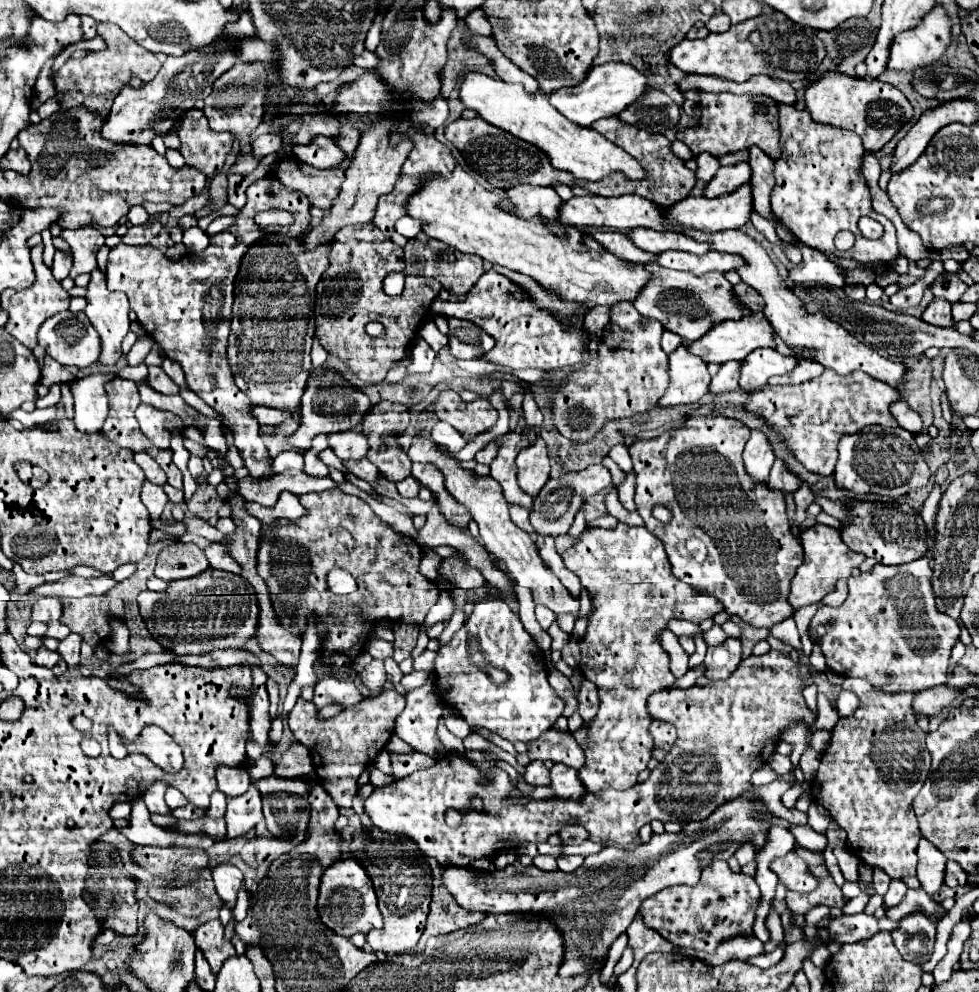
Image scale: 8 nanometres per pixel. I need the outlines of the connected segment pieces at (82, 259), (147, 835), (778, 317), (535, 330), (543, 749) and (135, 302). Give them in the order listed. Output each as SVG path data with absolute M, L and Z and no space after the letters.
M94 227L76 229L64 237L70 237L72 247L72 269L69 273L72 279L82 273L92 273L94 269L98 269L96 253L104 245L104 237Z
M142 799L132 803L132 813L130 813L130 825L120 827L120 833L136 845L152 845L166 847L166 845L176 845L183 847L200 847L208 850L215 842L206 834L181 834L166 833L164 829L154 825L150 821L150 813Z
M664 225L664 231L678 231L684 233L696 241L706 241L710 243L710 251L720 251L720 253L732 253L732 255L740 255L744 259L744 265L736 269L736 273L740 275L740 279L744 283L748 283L752 289L756 289L762 297L764 297L764 315L768 319L768 323L772 323L774 331L790 345L790 347L804 347L808 351L812 351L812 359L822 363L828 369L834 369L840 375L852 373L856 369L868 373L874 379L880 379L884 383L892 383L892 387L900 387L900 379L906 371L906 367L902 363L894 363L882 355L878 355L872 347L860 343L856 337L852 337L844 327L840 327L838 323L832 323L824 313L810 313L804 309L804 301L800 301L794 293L792 287L786 285L786 281L780 277L776 265L772 263L772 259L768 257L766 249L754 241L752 237L748 237L742 231L724 231L724 233L716 233L716 235L708 235L702 233L698 229L692 227L676 227L676 225Z
M488 271L480 277L480 283L468 293L468 299L456 301L440 301L432 303L434 311L442 311L446 315L468 319L478 327L484 327L494 339L496 347L484 355L488 361L512 367L512 369L562 369L568 365L576 365L584 357L582 335L586 333L582 327L558 323L548 311L542 311L534 305L534 301L510 279L498 275L496 271Z
M550 729L540 739L536 739L536 743L528 743L528 755L530 759L566 763L574 769L580 769L584 765L584 751L576 743L576 739L570 733L558 733L558 729Z
M248 218L248 227L242 227L236 233L222 231L210 237L210 245L202 253L188 253L176 263L168 261L160 249L151 245L120 243L110 249L106 273L108 289L124 291L128 295L130 309L136 311L142 327L164 347L168 359L174 359L182 365L188 389L224 417L222 425L232 431L234 447L240 451L248 475L254 479L266 479L274 475L272 459L258 433L260 423L252 415L252 403L234 383L226 347L232 323L234 281L240 269L240 261L248 247L263 239L264 233L257 228L252 218Z

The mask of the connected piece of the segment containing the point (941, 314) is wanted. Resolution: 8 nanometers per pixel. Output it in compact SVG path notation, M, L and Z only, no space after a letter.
M934 299L926 309L922 319L926 323L934 323L934 325L942 325L942 327L950 327L952 325L952 315L950 315L950 303L946 299Z

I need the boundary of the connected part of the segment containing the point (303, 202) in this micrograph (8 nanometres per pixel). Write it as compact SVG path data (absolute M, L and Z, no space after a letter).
M268 177L268 179L254 181L246 189L246 205L240 211L240 215L254 217L256 213L266 209L292 211L298 222L287 228L275 226L273 229L273 233L278 234L282 240L284 236L300 237L310 229L310 221L312 221L310 207L312 205L304 193L298 193L296 189L288 189L278 179Z

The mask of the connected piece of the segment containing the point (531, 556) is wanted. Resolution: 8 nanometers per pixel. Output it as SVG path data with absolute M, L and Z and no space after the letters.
M416 435L414 437L414 443L408 451L408 457L412 461L418 461L418 463L434 463L440 469L440 473L444 475L448 491L456 497L458 503L464 503L464 507L468 507L472 511L472 517L480 527L480 539L482 539L484 547L508 565L508 571L516 579L518 585L528 587L532 591L534 603L552 609L556 615L560 615L560 613L578 615L580 603L568 593L568 589L560 583L560 579L550 569L544 567L542 557L536 551L536 545L528 539L528 533L524 533L522 529L518 529L512 523L508 503L504 503L504 495L500 491L500 485L496 481L492 481L492 477L478 477L472 471L460 469L458 461L450 455L440 453L438 447L430 441L428 435Z

